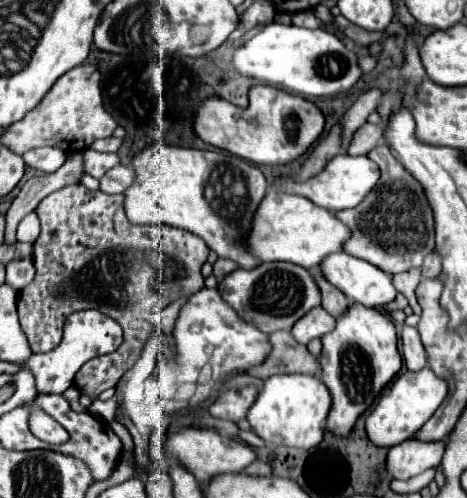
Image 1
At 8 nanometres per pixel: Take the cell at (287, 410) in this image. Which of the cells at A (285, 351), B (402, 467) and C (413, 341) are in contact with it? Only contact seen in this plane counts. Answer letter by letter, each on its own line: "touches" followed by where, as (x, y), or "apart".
A: touches (292, 373)
B: apart
C: apart

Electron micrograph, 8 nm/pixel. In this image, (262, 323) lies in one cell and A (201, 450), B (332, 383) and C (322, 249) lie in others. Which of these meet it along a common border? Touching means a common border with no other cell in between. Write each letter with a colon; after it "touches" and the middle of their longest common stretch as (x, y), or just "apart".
A: apart
B: apart
C: touches (289, 262)

